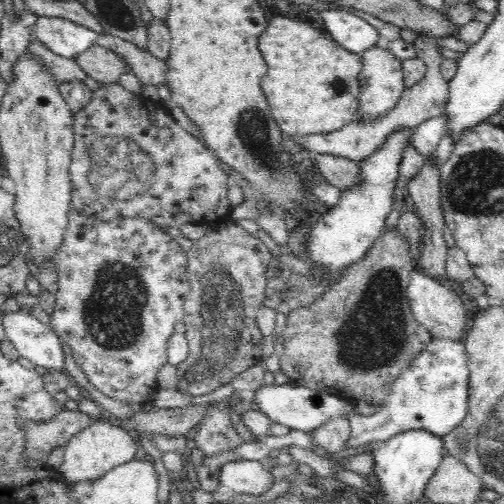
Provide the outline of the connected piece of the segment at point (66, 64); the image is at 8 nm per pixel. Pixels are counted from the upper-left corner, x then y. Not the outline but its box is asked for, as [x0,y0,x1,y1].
[26,40,86,82]

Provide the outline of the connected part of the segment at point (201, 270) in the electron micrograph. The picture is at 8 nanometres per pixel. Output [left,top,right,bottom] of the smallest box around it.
[176,226,274,398]

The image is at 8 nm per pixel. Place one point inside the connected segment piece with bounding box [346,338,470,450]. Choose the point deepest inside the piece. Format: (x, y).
(431, 394)

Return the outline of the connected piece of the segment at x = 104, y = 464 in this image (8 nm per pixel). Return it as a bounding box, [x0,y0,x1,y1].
[58,420,138,484]

